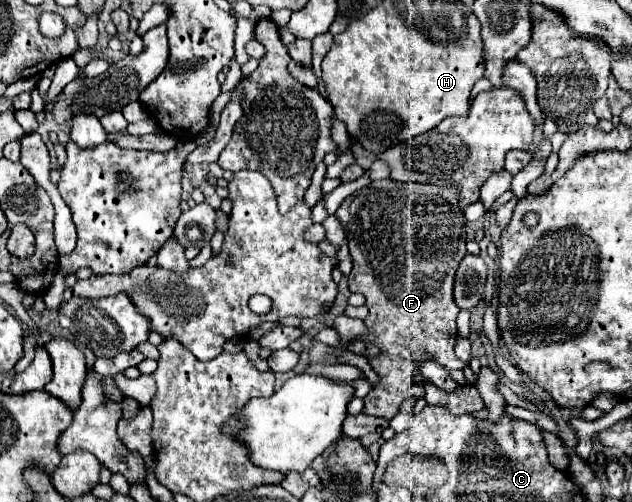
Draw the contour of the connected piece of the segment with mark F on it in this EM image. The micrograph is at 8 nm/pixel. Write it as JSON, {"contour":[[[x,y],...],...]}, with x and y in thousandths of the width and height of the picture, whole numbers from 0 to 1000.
{"contour":[[[597,359],[597,363],[587,363],[584,371],[578,371],[574,378],[568,382],[559,382],[555,390],[549,390],[540,410],[533,414],[530,430],[533,438],[540,442],[546,466],[549,466],[549,486],[552,486],[552,502],[555,502],[555,514],[559,514],[559,538],[555,546],[549,550],[552,558],[552,578],[555,582],[571,582],[581,602],[578,610],[584,614],[584,629],[574,637],[578,649],[581,649],[581,665],[568,669],[565,677],[574,677],[581,685],[593,685],[600,693],[600,705],[593,709],[584,709],[584,725],[587,733],[593,737],[593,745],[600,749],[600,769],[590,769],[587,781],[574,793],[578,797],[578,813],[574,813],[574,825],[584,825],[584,829],[597,829],[597,833],[609,833],[609,837],[619,837],[628,821],[631,821],[631,809],[638,797],[644,797],[650,785],[647,785],[647,773],[653,769],[657,761],[657,749],[663,745],[660,729],[666,721],[676,721],[676,717],[685,717],[704,733],[714,733],[714,737],[733,737],[736,733],[736,721],[729,721],[720,701],[717,701],[717,689],[720,689],[720,677],[723,677],[723,649],[720,649],[720,633],[726,625],[726,610],[720,606],[717,598],[717,562],[720,562],[720,542],[726,534],[726,522],[733,518],[733,510],[739,506],[736,498],[736,434],[733,434],[733,422],[729,414],[723,410],[723,378],[726,375],[698,375],[698,371],[676,371],[676,367],[631,367],[625,359]]]}

